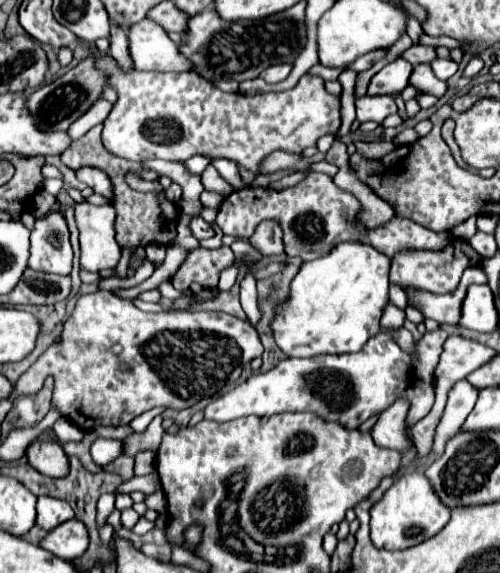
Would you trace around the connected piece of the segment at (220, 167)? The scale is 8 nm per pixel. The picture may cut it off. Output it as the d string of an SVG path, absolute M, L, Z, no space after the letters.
M221 158L221 160L213 160L213 166L217 168L217 172L219 172L235 190L239 190L239 188L245 186L245 184L241 182L239 174L237 174L237 164L235 164L235 162L229 162L229 160Z

